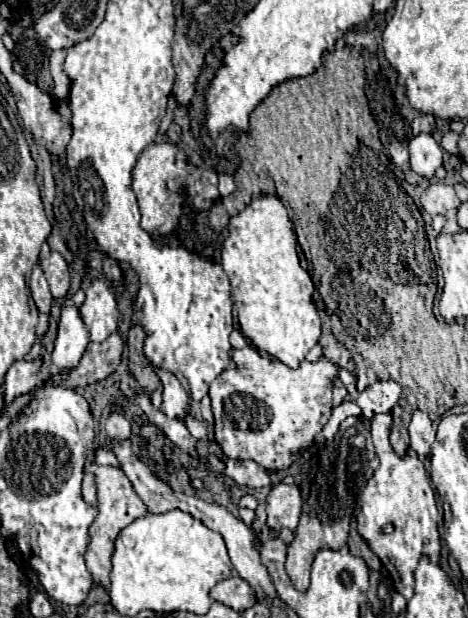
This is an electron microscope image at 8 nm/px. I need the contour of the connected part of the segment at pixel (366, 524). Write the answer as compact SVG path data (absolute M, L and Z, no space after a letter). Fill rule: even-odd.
M389 413L375 415L375 419L371 419L371 435L373 435L375 453L379 457L379 467L375 469L375 473L361 491L359 498L361 508L356 515L357 531L389 571L395 589L405 599L411 599L411 595L415 593L413 573L415 567L419 565L419 559L427 555L431 563L439 563L441 541L439 541L437 520L441 515L436 506L431 479L423 463L417 459L415 453L397 457L393 447L389 445L389 423L391 423ZM387 523L393 525L391 533L383 531Z

